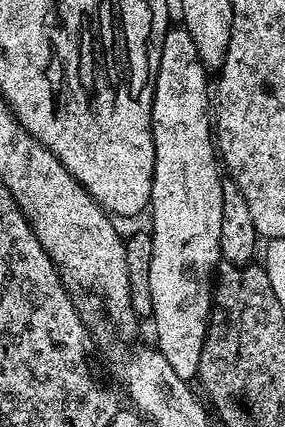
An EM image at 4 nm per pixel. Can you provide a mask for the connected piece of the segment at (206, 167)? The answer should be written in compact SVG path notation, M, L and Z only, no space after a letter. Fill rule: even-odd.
M169 28L164 33L162 40L162 52L160 62L156 66L154 81L156 91L152 101L152 139L154 140L154 180L152 181L152 201L150 203L150 215L152 214L152 227L150 233L154 252L150 260L150 296L152 297L152 316L151 325L156 325L155 349L159 350L162 356L166 356L166 361L178 376L185 380L192 380L200 373L200 361L202 360L202 348L204 347L204 337L208 335L208 319L212 313L212 291L214 289L214 275L218 269L220 256L220 237L222 236L222 166L218 161L218 146L214 141L214 122L210 117L210 82L209 75L206 73L202 60L198 56L198 48L194 48L194 39L190 32L183 28Z

